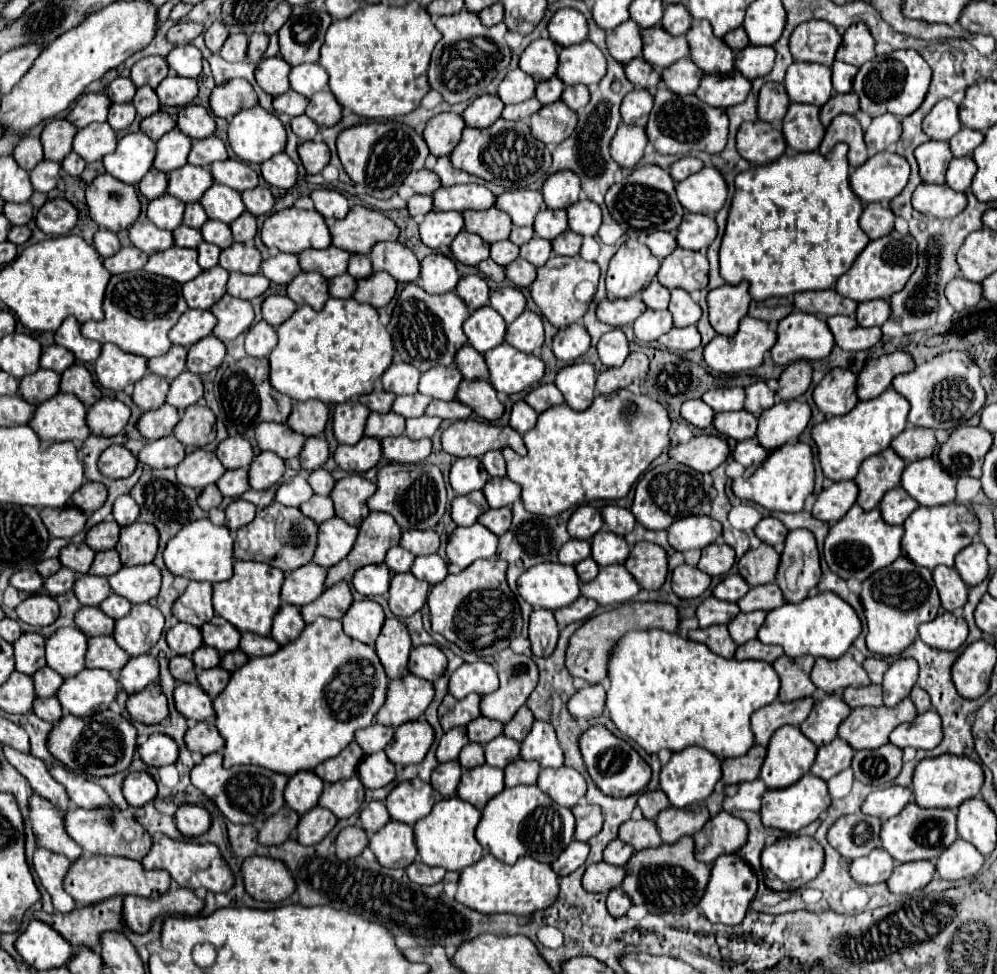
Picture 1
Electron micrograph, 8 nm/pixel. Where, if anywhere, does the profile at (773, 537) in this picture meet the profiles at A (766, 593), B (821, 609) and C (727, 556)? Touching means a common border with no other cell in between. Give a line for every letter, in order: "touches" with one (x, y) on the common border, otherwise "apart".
A: apart
B: apart
C: apart

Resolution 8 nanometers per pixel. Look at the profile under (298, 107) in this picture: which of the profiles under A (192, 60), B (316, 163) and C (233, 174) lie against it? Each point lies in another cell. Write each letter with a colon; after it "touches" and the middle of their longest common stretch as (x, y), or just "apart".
A: apart
B: apart
C: apart

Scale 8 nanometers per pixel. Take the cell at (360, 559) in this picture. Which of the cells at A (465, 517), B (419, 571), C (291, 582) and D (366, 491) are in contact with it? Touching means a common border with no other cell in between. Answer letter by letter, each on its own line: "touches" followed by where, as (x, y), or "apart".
A: apart
B: apart
C: touches (325, 578)
D: touches (363, 519)

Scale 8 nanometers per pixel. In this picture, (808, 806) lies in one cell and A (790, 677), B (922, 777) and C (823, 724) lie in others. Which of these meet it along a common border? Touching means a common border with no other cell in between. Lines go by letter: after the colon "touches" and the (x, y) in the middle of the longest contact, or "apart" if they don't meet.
A: apart
B: apart
C: apart

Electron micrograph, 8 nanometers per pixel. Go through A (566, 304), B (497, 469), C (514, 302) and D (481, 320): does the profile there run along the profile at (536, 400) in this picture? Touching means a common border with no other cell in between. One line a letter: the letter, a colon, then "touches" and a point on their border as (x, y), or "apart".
A: apart
B: apart
C: apart
D: apart

